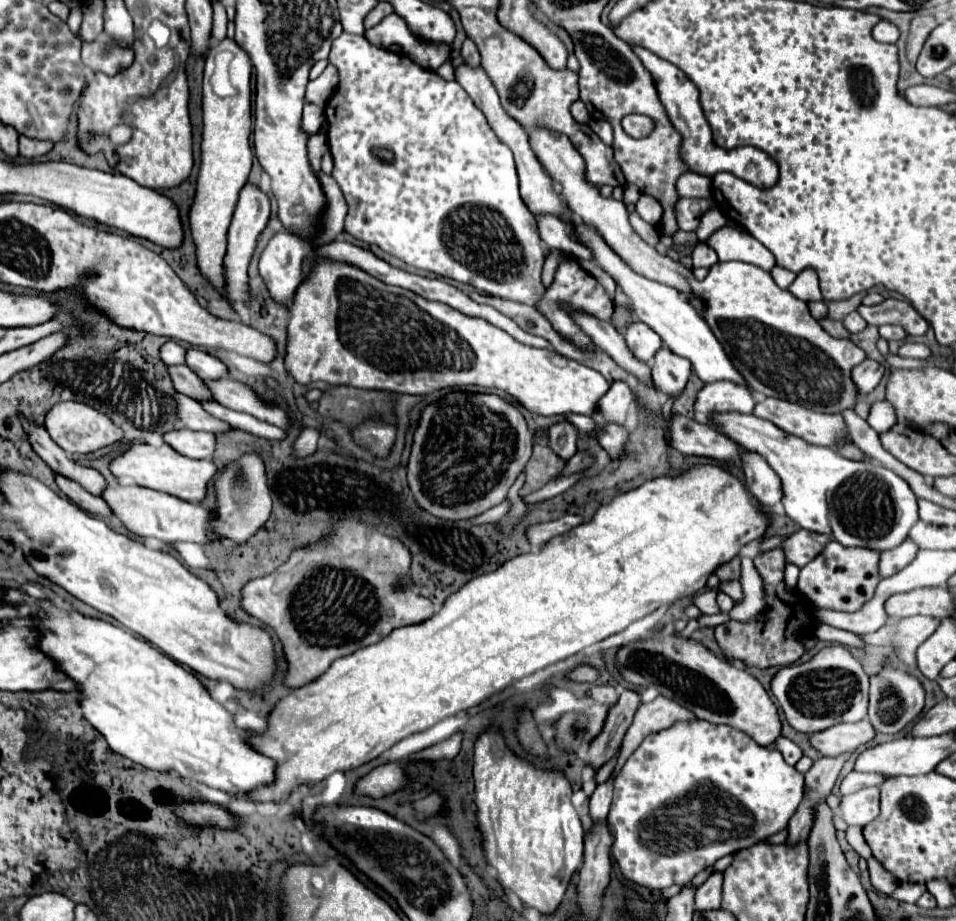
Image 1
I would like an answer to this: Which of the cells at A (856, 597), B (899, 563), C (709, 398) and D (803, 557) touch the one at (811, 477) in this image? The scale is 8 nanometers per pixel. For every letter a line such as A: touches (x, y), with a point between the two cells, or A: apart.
A: touches (856, 547)
B: touches (895, 547)
C: touches (729, 410)
D: touches (812, 531)

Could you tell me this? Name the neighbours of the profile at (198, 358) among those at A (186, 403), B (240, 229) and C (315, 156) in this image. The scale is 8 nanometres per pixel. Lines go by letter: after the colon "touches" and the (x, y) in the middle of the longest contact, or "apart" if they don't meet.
A: apart
B: apart
C: apart

